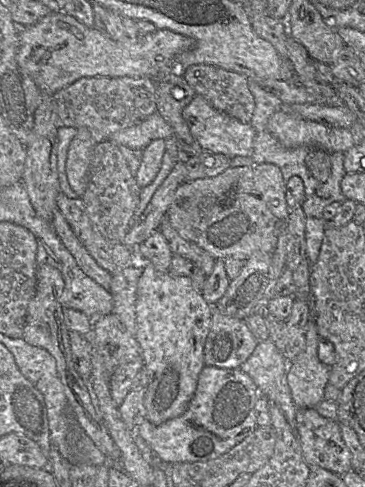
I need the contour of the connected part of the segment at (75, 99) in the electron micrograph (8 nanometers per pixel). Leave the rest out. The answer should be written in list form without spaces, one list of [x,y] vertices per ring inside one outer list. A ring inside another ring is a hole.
[[[150,77],[81,78],[54,95],[57,127],[86,127],[96,144],[156,112],[155,79]]]

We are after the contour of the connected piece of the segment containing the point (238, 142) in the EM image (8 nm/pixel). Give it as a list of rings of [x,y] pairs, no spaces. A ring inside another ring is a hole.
[[[195,94],[182,110],[182,116],[189,126],[191,135],[204,151],[235,156],[250,157],[253,152],[254,128],[212,107],[201,95]]]

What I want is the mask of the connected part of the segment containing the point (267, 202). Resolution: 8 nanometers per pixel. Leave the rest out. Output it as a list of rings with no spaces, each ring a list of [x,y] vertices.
[[[269,163],[256,164],[254,166],[240,166],[229,167],[221,174],[204,179],[197,179],[182,183],[176,190],[173,200],[169,206],[166,217],[169,220],[171,226],[179,233],[180,236],[195,243],[197,246],[208,252],[214,259],[222,260],[226,258],[237,258],[246,260],[256,251],[262,251],[265,253],[273,253],[277,245],[278,236],[276,233],[276,222],[285,222],[287,220],[290,208],[288,207],[285,199],[286,185],[283,180],[280,169]]]

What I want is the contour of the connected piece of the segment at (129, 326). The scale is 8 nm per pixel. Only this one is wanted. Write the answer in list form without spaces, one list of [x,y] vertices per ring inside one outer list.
[[[131,265],[112,275],[109,292],[113,299],[113,311],[130,335],[136,338],[136,301],[138,281],[144,268]]]

